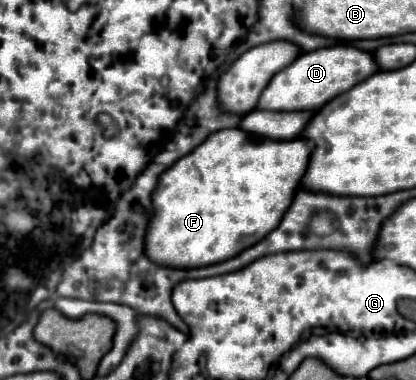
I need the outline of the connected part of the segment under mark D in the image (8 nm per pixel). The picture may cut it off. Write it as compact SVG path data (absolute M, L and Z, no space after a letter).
M334 45L316 51L302 53L290 67L276 73L270 85L264 89L258 101L258 109L268 111L314 111L336 95L350 91L356 83L362 83L378 71L378 63L372 53L356 49L352 45Z

